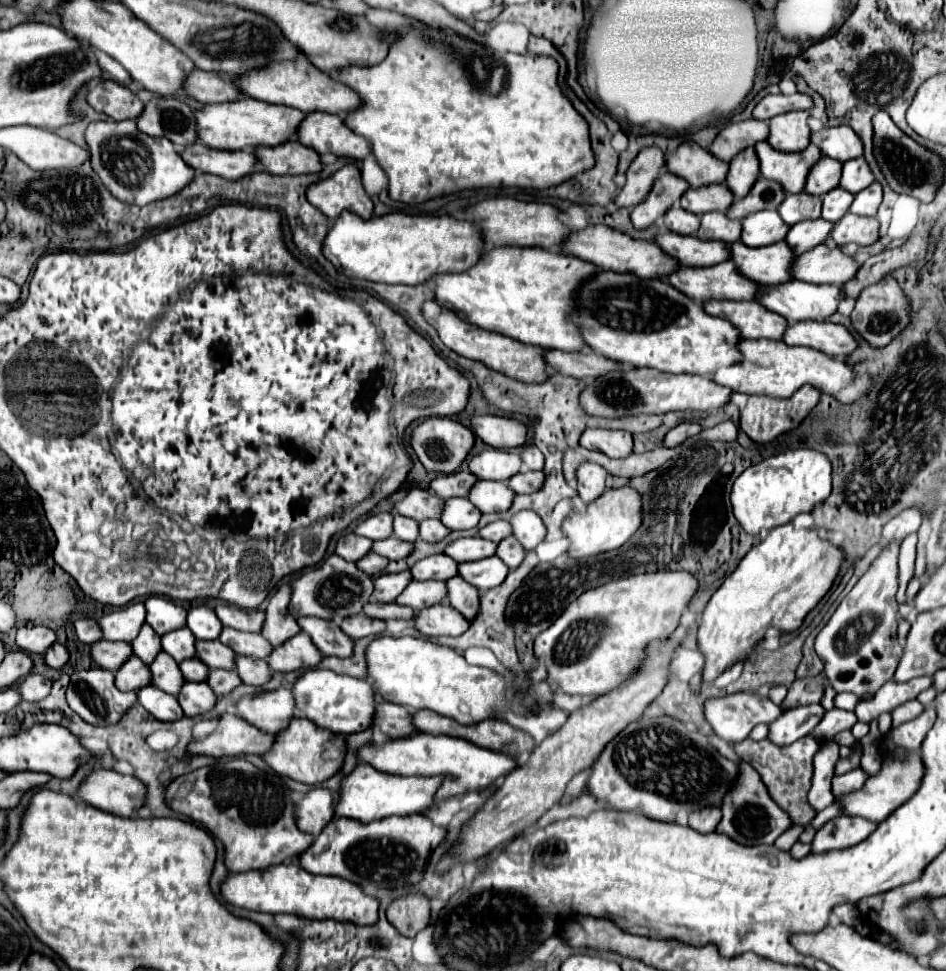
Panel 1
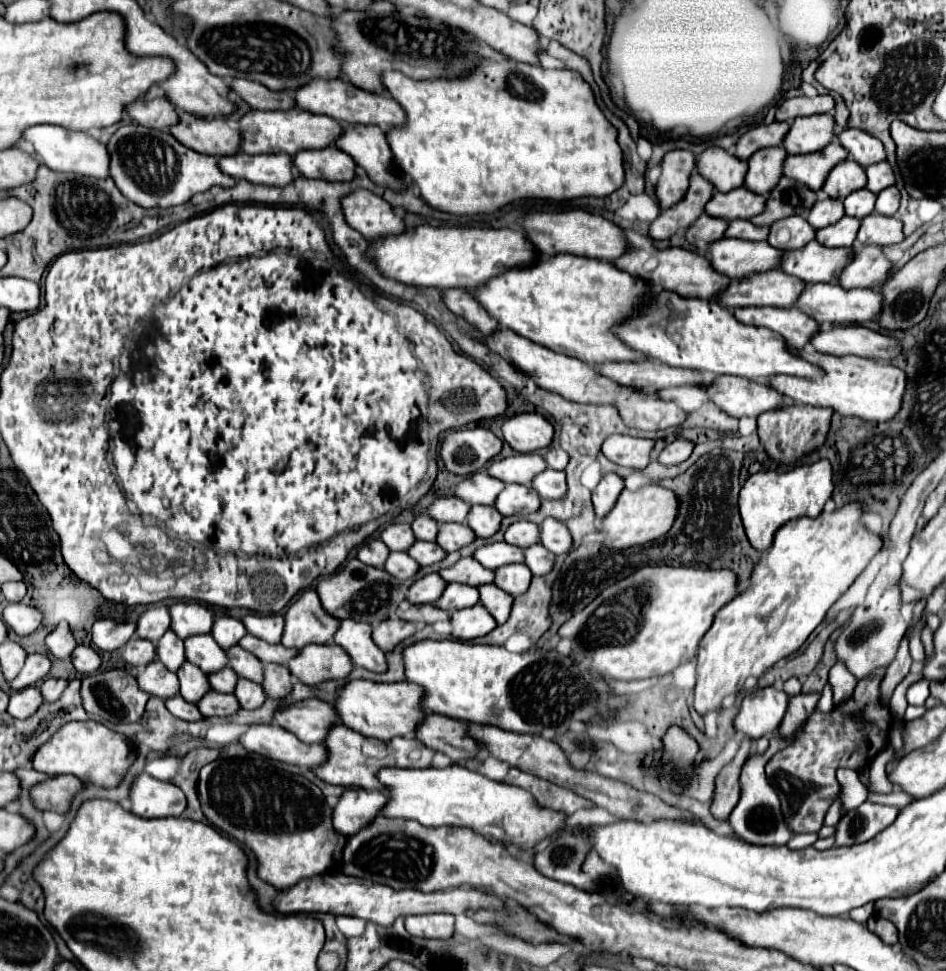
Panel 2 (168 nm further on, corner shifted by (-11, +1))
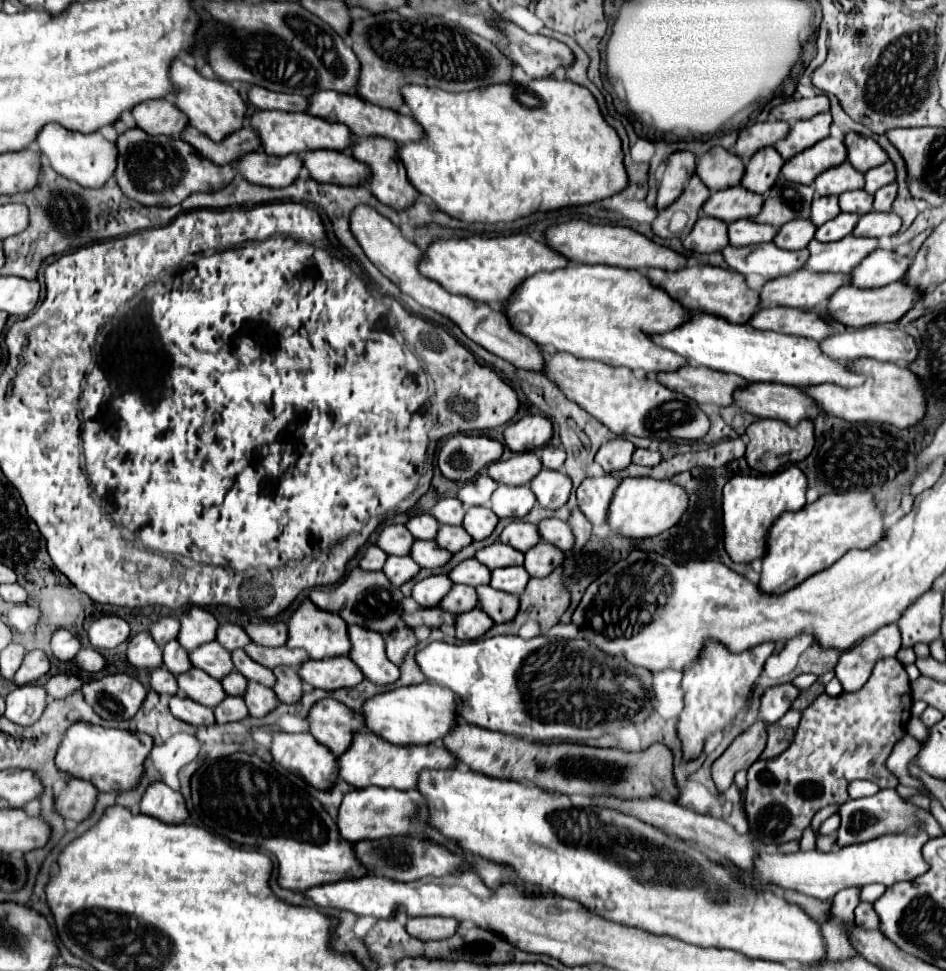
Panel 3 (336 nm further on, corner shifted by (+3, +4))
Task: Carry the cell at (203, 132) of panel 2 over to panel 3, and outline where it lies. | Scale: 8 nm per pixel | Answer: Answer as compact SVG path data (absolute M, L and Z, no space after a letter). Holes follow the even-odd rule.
M250 125L228 135L220 143L214 143L206 135L194 133L192 129L186 129L180 135L180 139L190 143L192 147L196 147L196 151L200 151L204 157L208 157L216 165L234 165L242 155L254 153L260 149L260 137Z

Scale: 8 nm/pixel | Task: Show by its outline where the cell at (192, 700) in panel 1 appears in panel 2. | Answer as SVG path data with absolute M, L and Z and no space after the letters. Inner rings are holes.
M208 690L198 702L196 702L198 710L202 712L202 716L232 716L240 704L234 698L234 694L222 694L216 690Z

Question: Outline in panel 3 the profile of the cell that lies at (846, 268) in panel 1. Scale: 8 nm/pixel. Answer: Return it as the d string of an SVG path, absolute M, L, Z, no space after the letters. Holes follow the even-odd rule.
M876 249L856 271L852 271L852 285L862 289L878 289L890 283L904 279L904 271L908 271L910 259L900 257L896 251Z

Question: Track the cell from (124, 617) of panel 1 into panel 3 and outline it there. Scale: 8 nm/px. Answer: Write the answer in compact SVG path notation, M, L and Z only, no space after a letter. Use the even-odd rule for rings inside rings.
M160 617L150 627L150 635L160 647L164 647L170 639L176 639L178 631L180 631L180 621L176 617Z

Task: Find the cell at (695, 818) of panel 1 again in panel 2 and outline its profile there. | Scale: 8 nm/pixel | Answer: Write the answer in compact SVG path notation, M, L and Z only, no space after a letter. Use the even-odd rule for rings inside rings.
M744 738L740 750L736 752L736 756L716 776L714 800L712 800L712 806L710 806L710 812L716 820L728 820L730 812L738 804L738 798L740 798L738 776L740 776L742 762L750 756L750 744L752 744L752 740Z

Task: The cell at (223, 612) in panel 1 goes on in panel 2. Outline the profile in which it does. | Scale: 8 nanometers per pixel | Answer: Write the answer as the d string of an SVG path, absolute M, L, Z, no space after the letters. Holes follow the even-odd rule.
M248 614L242 618L242 624L250 634L254 634L266 642L280 642L284 618L282 618L282 614L266 614L266 616Z

